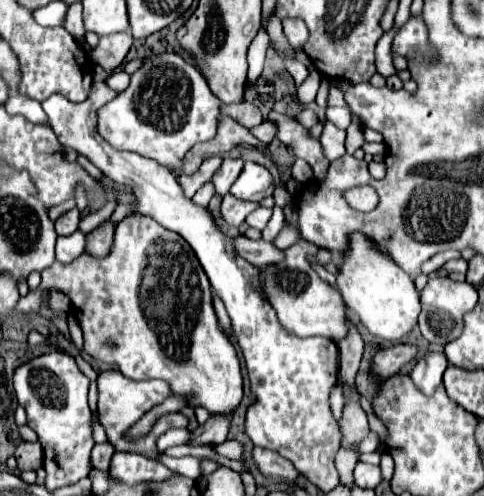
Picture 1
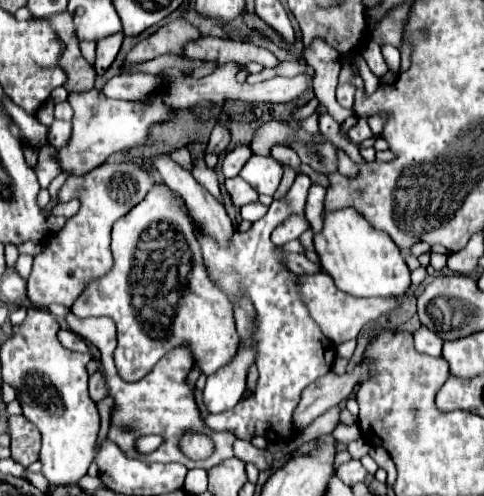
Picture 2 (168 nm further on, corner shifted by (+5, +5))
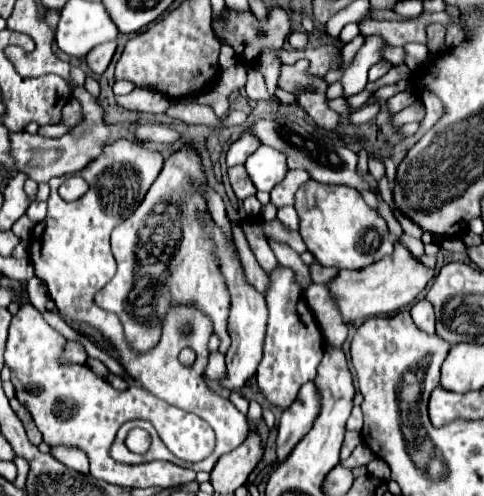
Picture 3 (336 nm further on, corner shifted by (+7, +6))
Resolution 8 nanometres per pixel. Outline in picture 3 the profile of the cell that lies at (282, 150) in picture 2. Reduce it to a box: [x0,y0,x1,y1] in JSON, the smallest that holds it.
[295,180,393,270]

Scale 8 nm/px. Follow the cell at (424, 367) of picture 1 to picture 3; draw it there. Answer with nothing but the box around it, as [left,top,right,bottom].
[411,300,435,334]

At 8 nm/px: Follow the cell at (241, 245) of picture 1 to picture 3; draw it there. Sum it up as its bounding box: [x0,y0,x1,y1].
[309,262,337,284]

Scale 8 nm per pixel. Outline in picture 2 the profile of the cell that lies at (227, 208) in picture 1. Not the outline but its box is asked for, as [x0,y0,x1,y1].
[225,177,257,207]

